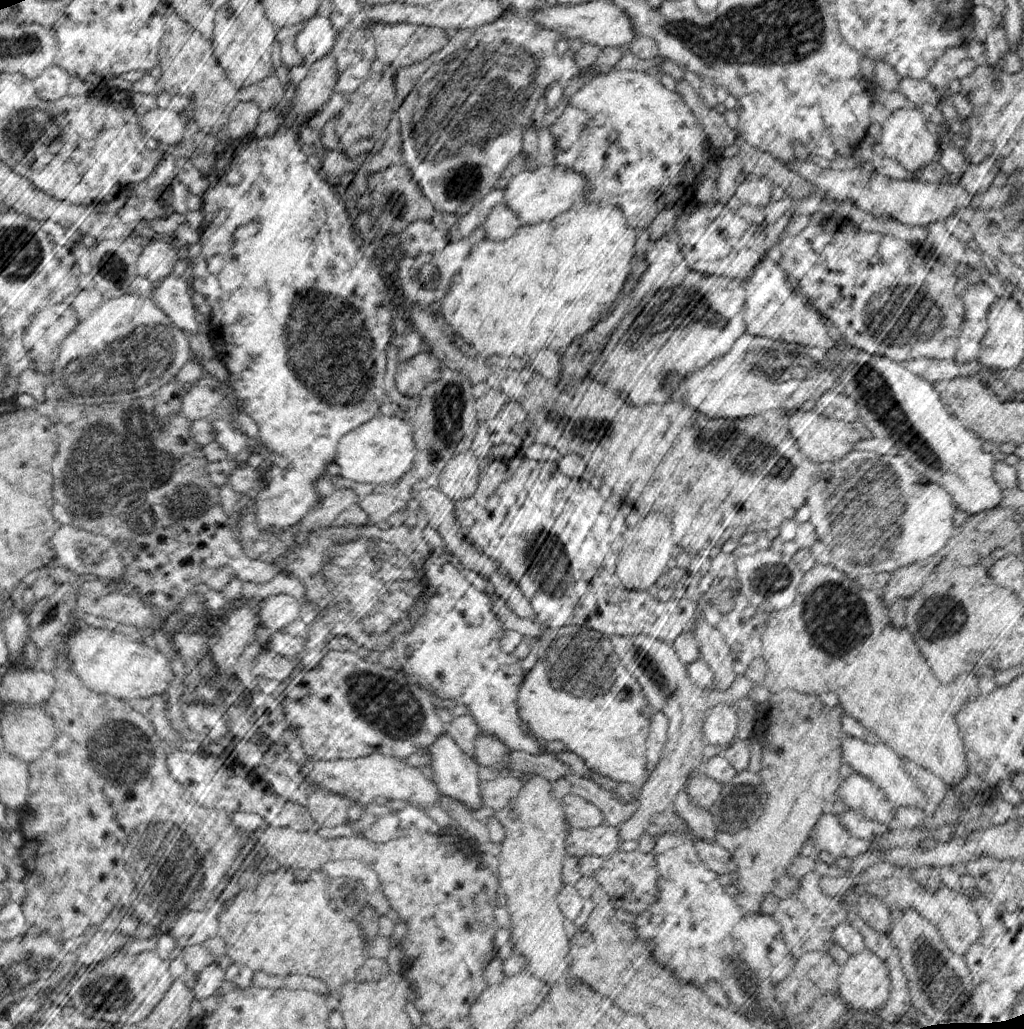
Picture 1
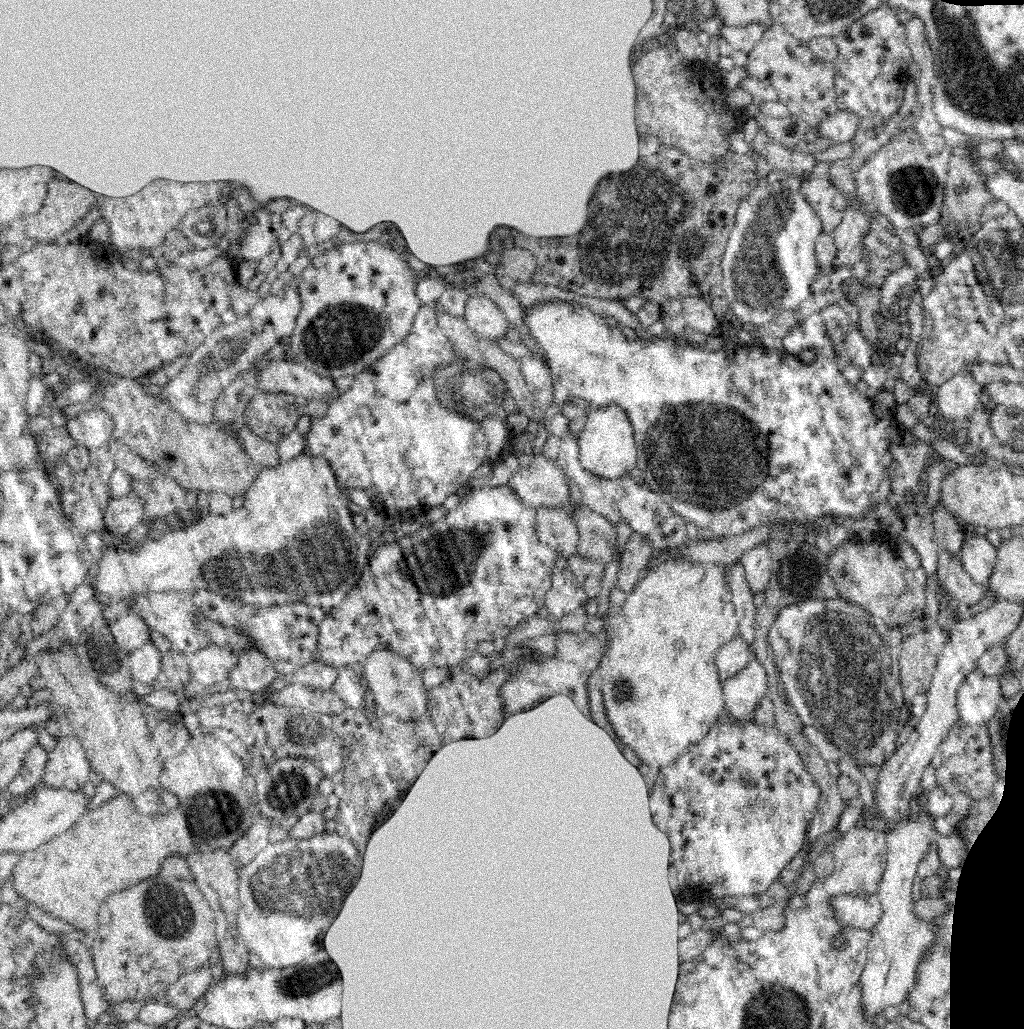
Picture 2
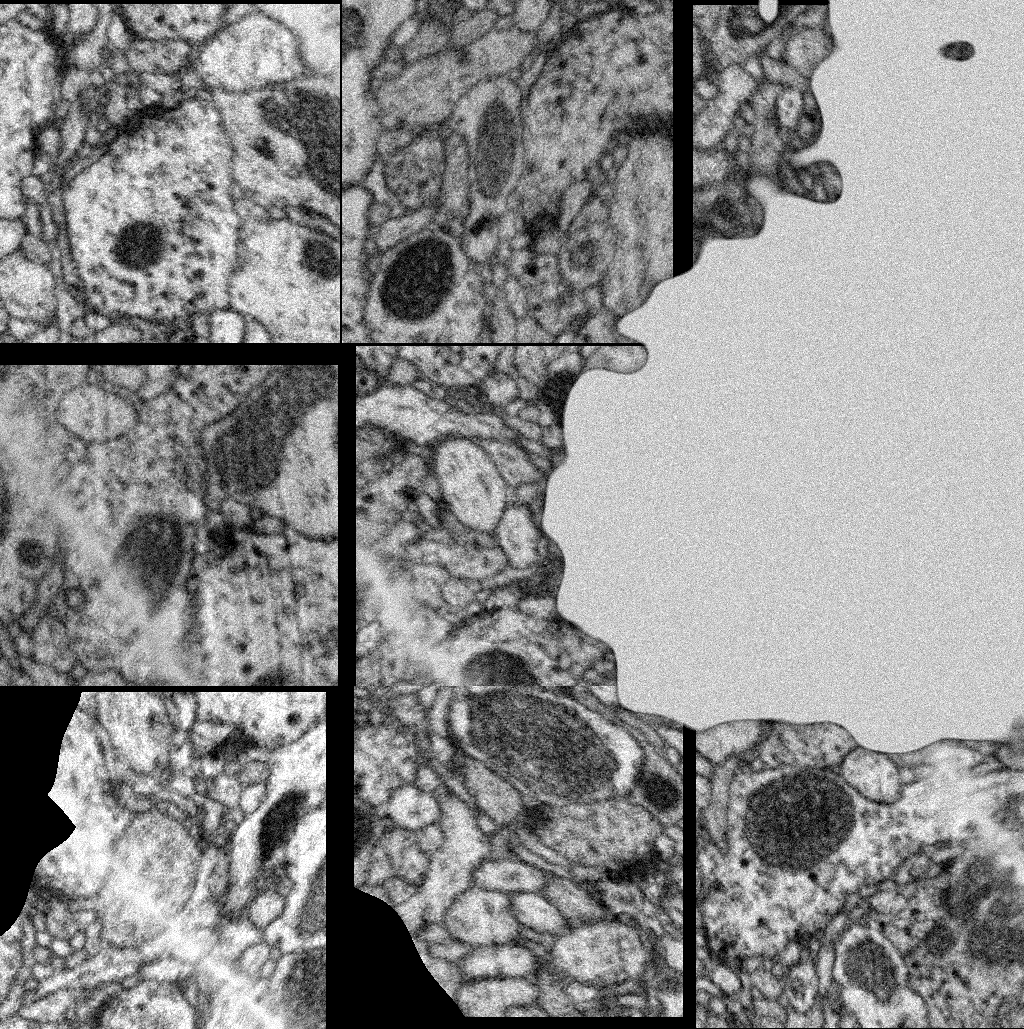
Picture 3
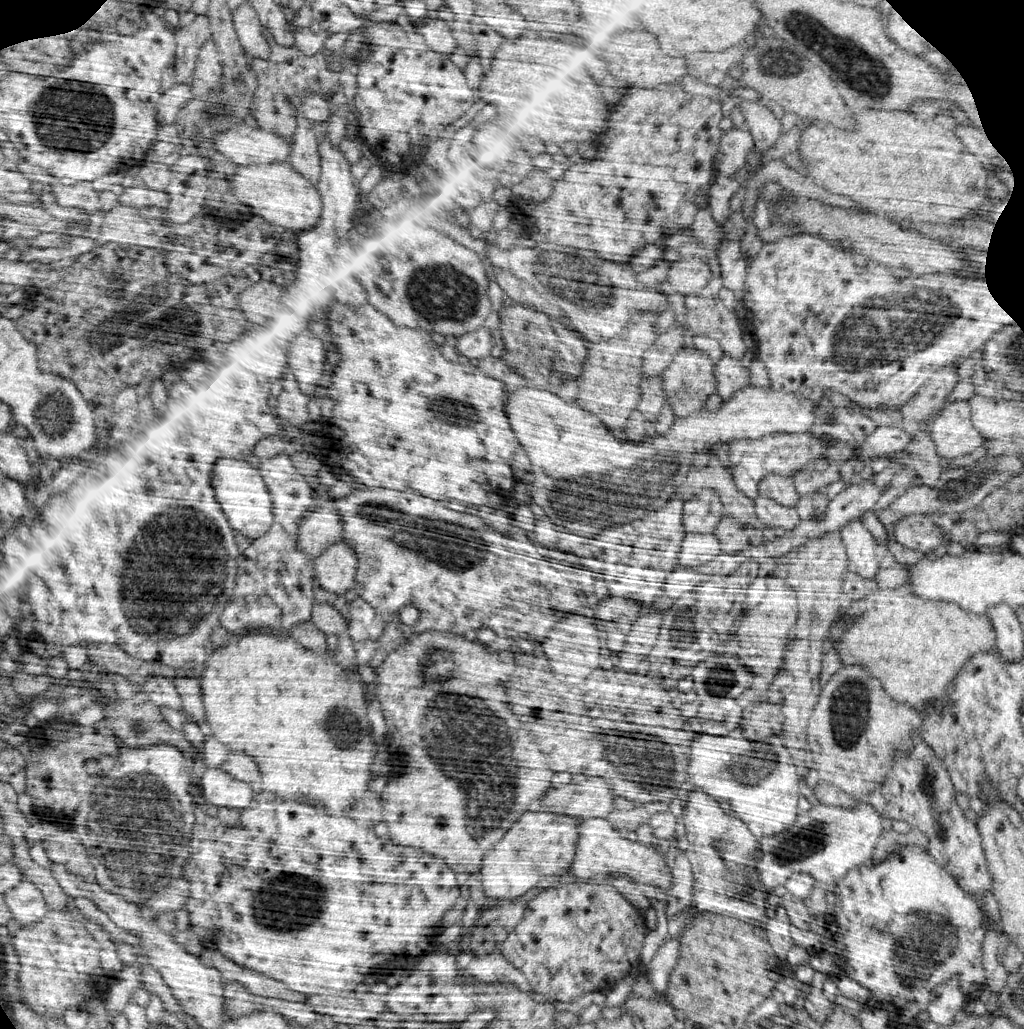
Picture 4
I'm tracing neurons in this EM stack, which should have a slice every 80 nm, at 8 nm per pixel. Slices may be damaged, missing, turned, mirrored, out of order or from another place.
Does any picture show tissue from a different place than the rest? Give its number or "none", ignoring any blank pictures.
none

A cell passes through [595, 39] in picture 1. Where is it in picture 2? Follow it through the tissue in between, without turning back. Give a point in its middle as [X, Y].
[900, 779]

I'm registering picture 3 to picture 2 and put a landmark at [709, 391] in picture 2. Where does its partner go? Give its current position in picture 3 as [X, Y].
[834, 862]

